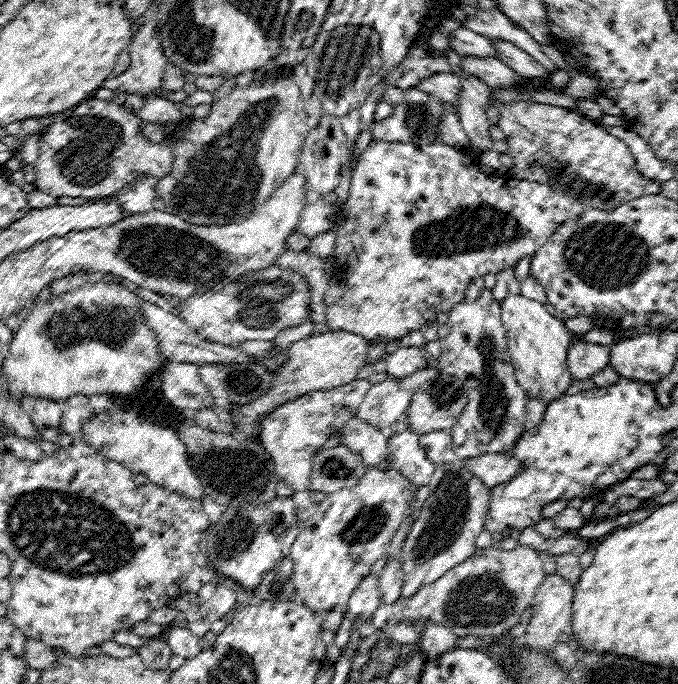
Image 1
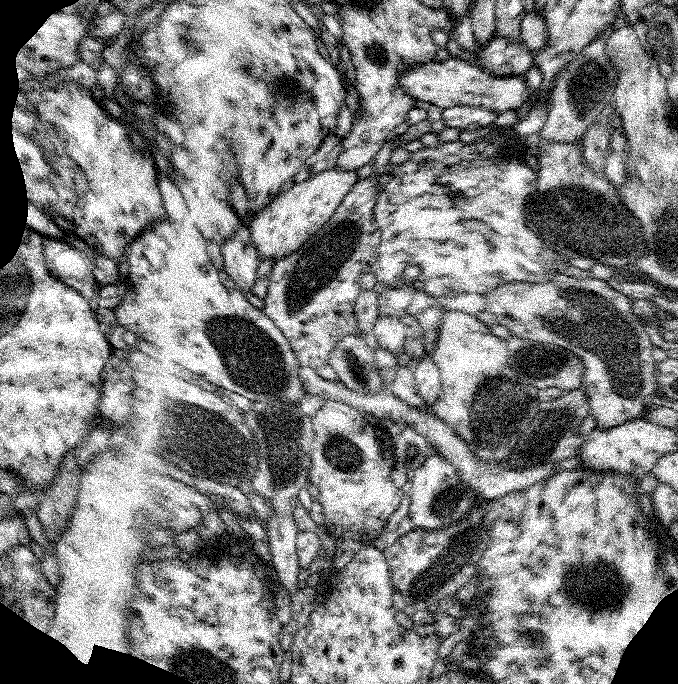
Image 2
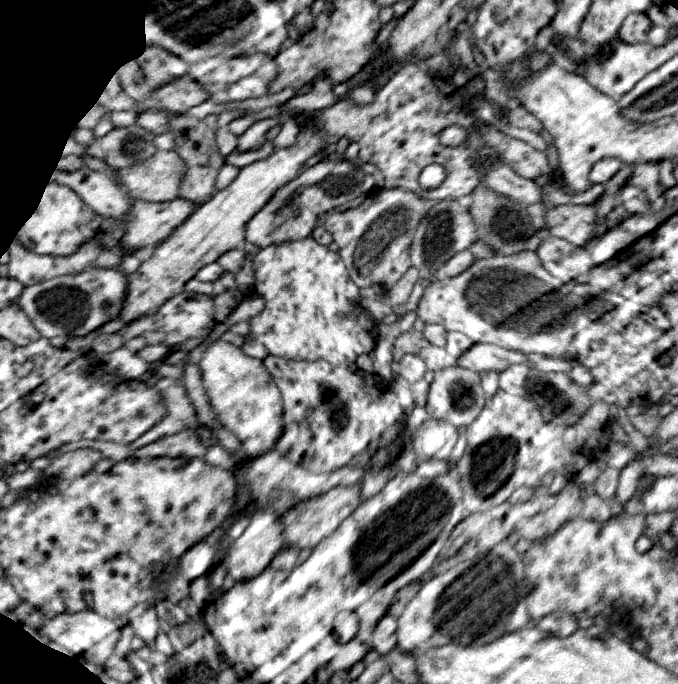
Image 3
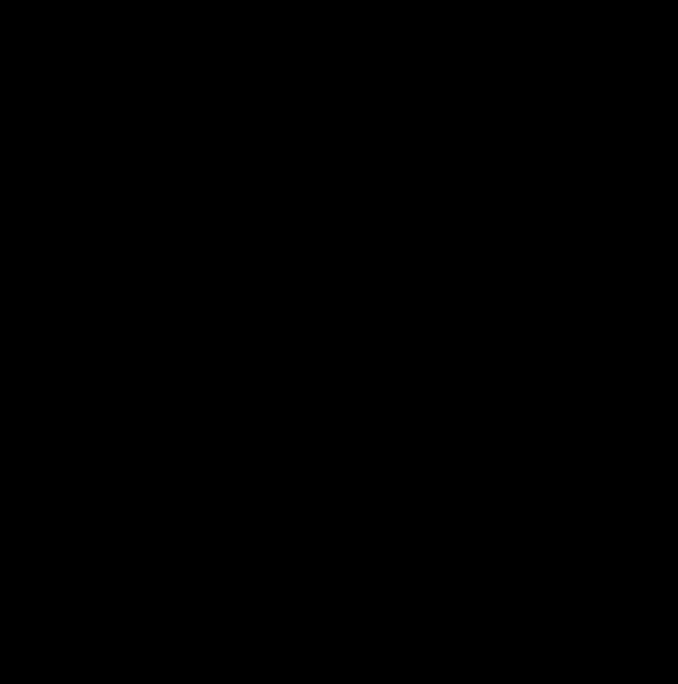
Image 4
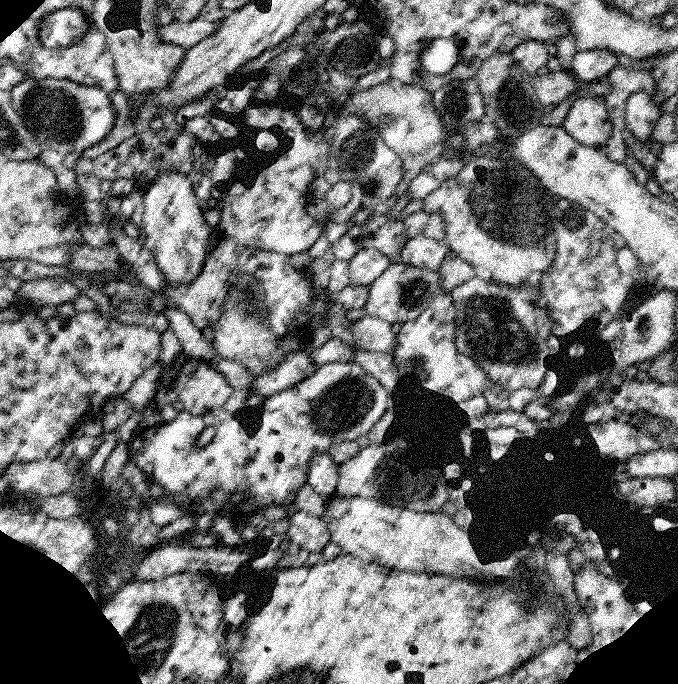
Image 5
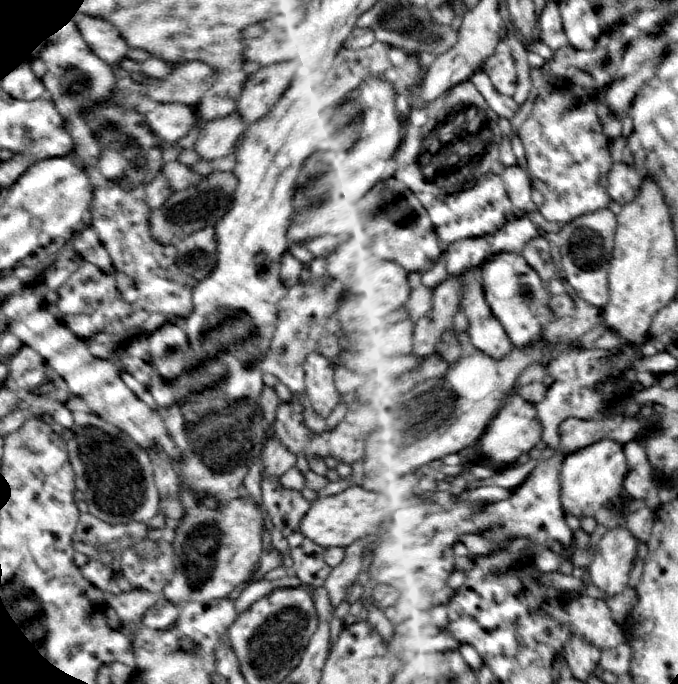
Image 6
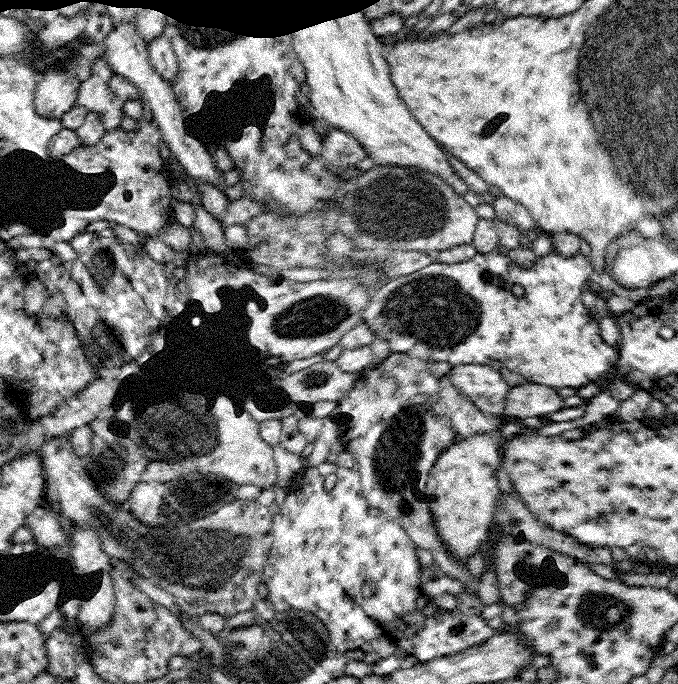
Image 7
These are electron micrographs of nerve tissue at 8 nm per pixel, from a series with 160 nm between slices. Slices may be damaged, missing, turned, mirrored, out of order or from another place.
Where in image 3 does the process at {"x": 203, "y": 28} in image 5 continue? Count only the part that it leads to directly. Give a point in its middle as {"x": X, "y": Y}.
{"x": 151, "y": 223}

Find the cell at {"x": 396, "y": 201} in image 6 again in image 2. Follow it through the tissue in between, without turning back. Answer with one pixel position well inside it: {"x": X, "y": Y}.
{"x": 353, "y": 362}

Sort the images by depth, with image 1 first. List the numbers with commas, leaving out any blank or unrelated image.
1, 2, 7, 3, 5, 6

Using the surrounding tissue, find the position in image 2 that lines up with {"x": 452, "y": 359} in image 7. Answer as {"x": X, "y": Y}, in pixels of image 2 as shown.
{"x": 258, "y": 310}

